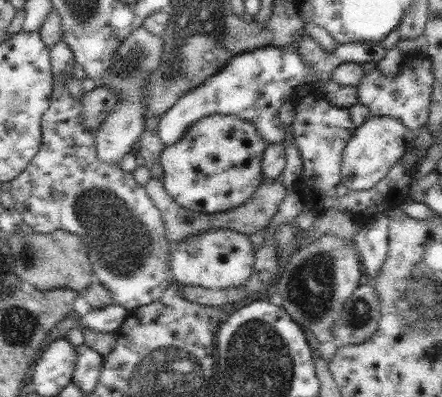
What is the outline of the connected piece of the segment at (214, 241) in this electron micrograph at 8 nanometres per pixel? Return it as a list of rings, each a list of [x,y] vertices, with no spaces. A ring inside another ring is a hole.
[[[213,227],[205,233],[195,233],[174,246],[169,254],[168,268],[172,269],[177,283],[205,288],[226,289],[241,287],[252,275],[256,250],[250,236],[225,227]]]

